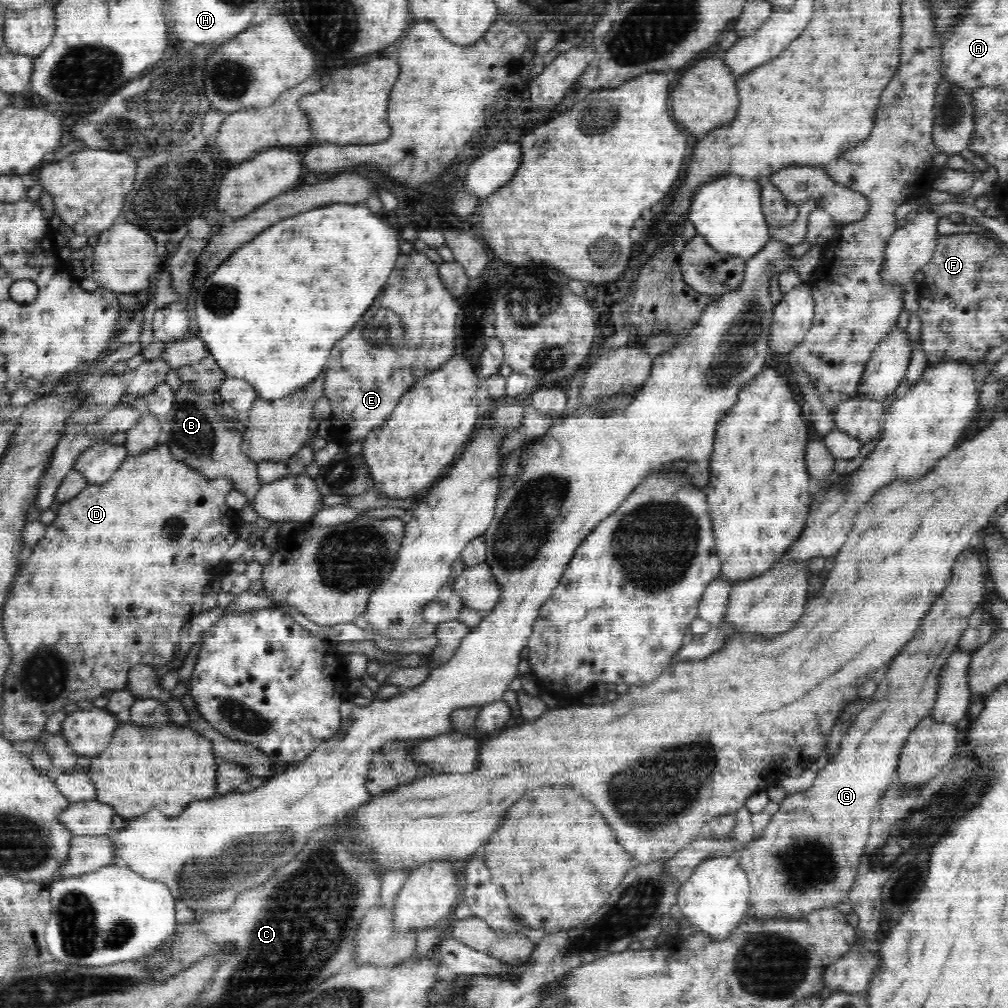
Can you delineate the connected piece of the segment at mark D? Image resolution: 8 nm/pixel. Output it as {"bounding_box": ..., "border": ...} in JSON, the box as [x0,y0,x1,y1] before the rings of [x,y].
{"bounding_box":[1,442,234,744],"border":[[[162,442],[144,454],[128,457],[108,482],[88,484],[80,494],[60,505],[56,520],[45,528],[44,538],[32,547],[30,557],[21,562],[20,570],[12,580],[2,610],[3,631],[12,653],[5,676],[1,706],[1,712],[4,712],[3,738],[14,744],[38,739],[45,734],[48,717],[58,710],[62,711],[64,706],[84,700],[94,701],[104,694],[104,690],[124,689],[128,682],[128,672],[136,665],[150,665],[157,669],[172,662],[174,648],[179,647],[180,632],[193,614],[192,606],[202,598],[204,588],[218,577],[221,565],[227,560],[227,553],[232,549],[226,541],[226,536],[234,529],[232,518],[228,516],[232,511],[226,505],[226,494],[232,489],[234,489],[232,480],[226,477],[215,479],[204,477],[182,461],[176,460],[170,452],[170,447]]]}

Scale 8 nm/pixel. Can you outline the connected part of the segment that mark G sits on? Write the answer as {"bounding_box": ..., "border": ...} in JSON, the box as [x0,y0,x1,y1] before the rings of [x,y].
{"bounding_box":[738,552,989,919],"border":[[[962,552],[962,554],[956,558],[952,578],[950,578],[948,586],[946,586],[946,588],[939,594],[938,598],[935,598],[931,609],[925,614],[922,622],[918,625],[918,628],[916,628],[912,640],[909,640],[906,643],[906,646],[903,647],[903,649],[891,660],[888,666],[877,677],[877,689],[870,697],[871,701],[860,711],[856,716],[856,719],[853,720],[853,724],[848,728],[848,732],[844,734],[838,754],[828,761],[824,766],[824,769],[817,772],[818,776],[815,779],[813,786],[808,788],[806,792],[787,795],[779,805],[779,810],[774,816],[772,816],[772,820],[770,820],[768,826],[766,826],[766,830],[760,835],[755,836],[752,842],[748,843],[747,848],[742,852],[741,858],[738,859],[738,862],[740,862],[740,868],[742,868],[746,875],[748,875],[748,882],[750,884],[749,907],[747,910],[748,915],[754,919],[803,919],[813,910],[832,908],[835,907],[838,902],[848,901],[851,886],[854,884],[857,875],[857,866],[860,864],[860,860],[864,855],[867,838],[869,837],[871,824],[873,823],[872,816],[880,806],[882,797],[894,782],[901,751],[904,749],[905,743],[908,741],[908,737],[912,733],[913,728],[921,722],[921,719],[924,719],[925,716],[932,713],[933,706],[936,702],[936,690],[938,678],[940,678],[940,670],[944,668],[948,656],[952,654],[954,650],[957,650],[960,636],[962,636],[964,630],[969,627],[968,620],[970,615],[974,612],[975,608],[979,608],[983,604],[986,596],[988,596],[986,594],[986,585],[989,583],[989,580],[984,578],[982,562],[980,562],[980,558],[978,558],[974,552]]]}

